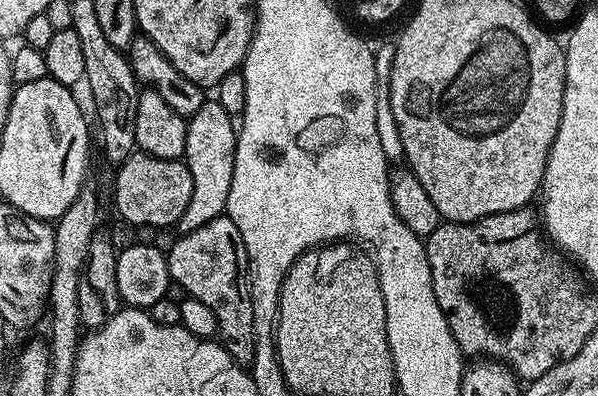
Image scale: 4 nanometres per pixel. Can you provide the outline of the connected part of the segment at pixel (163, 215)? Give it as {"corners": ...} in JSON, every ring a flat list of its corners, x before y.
{"corners":[[136,152,124,162,118,163,113,203,115,202,116,212,131,226,174,227,179,217,189,208,192,196,193,176,186,161]]}

